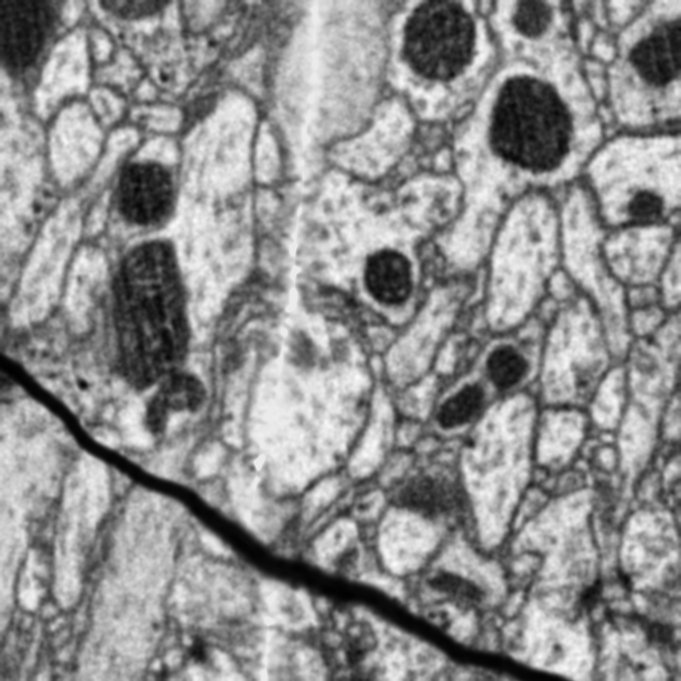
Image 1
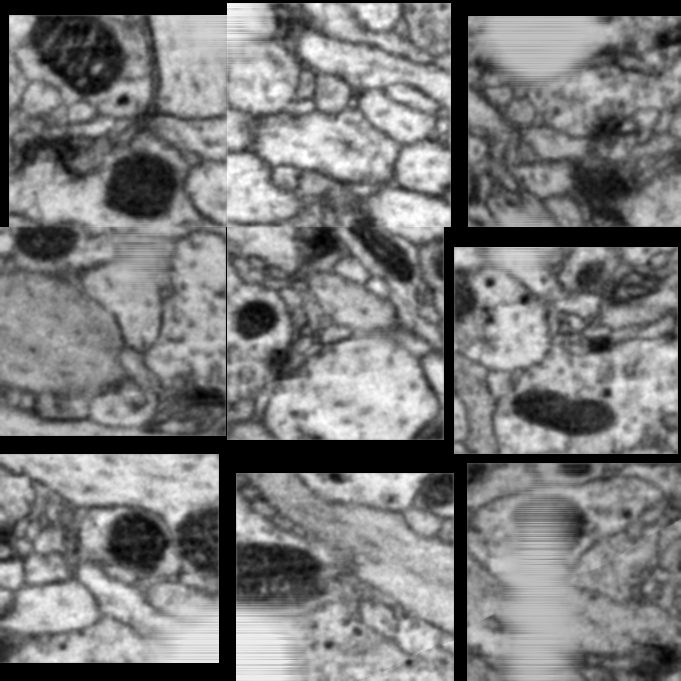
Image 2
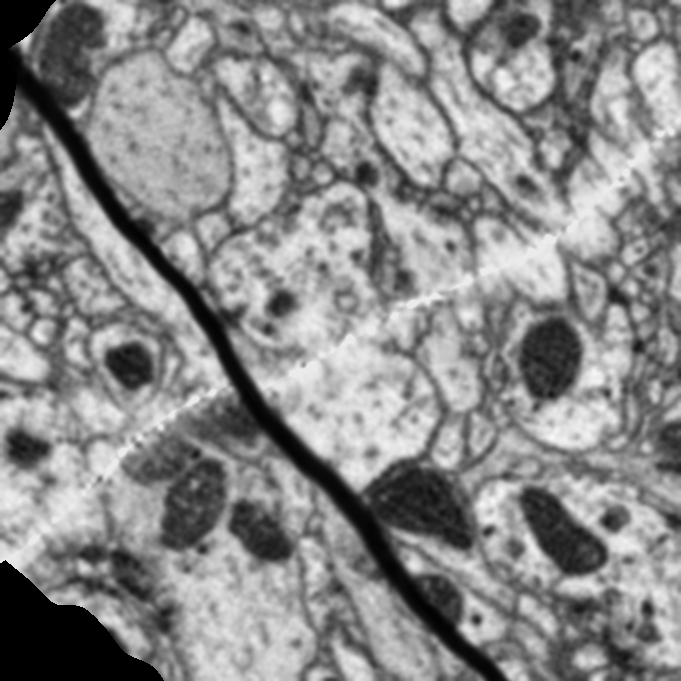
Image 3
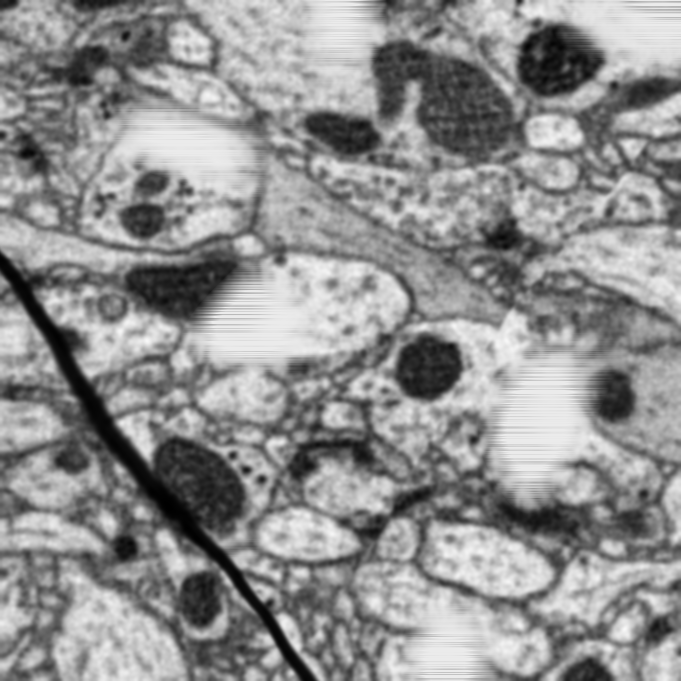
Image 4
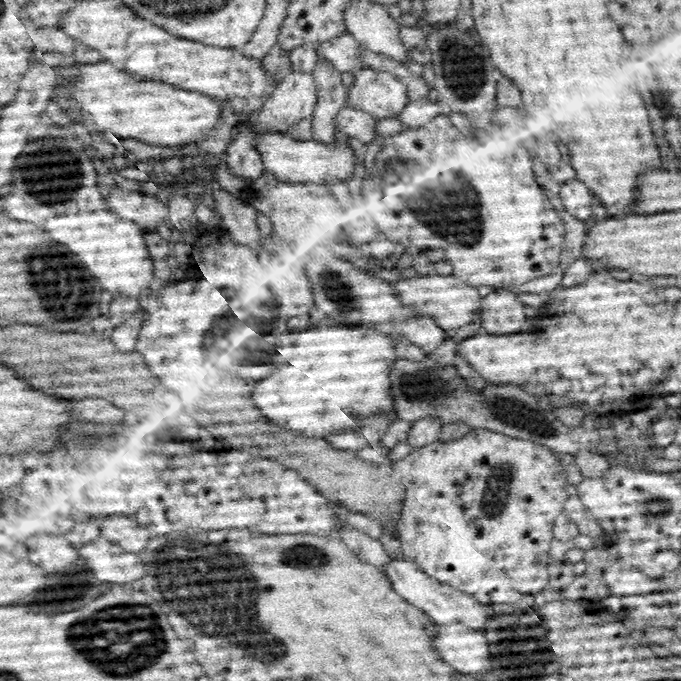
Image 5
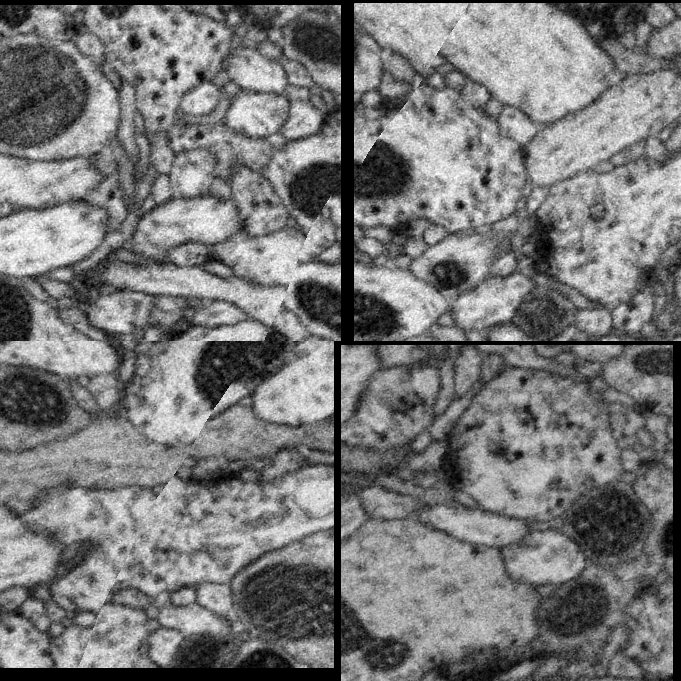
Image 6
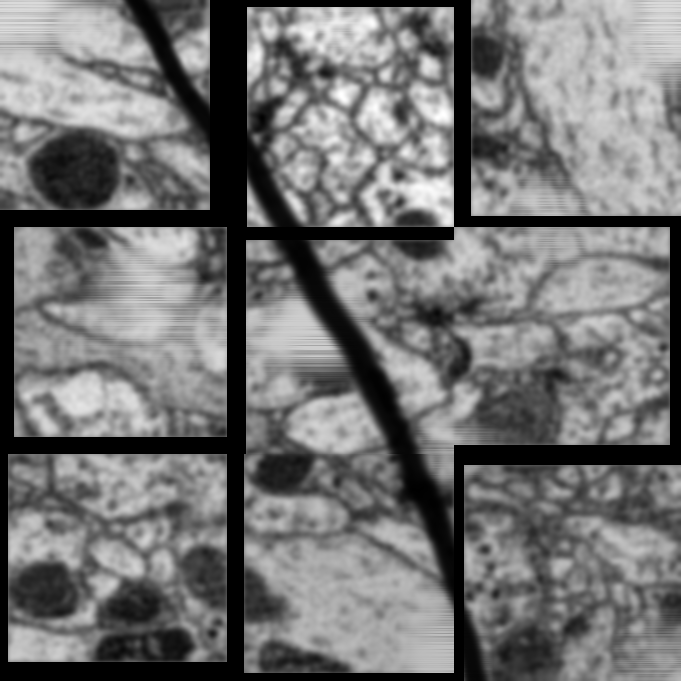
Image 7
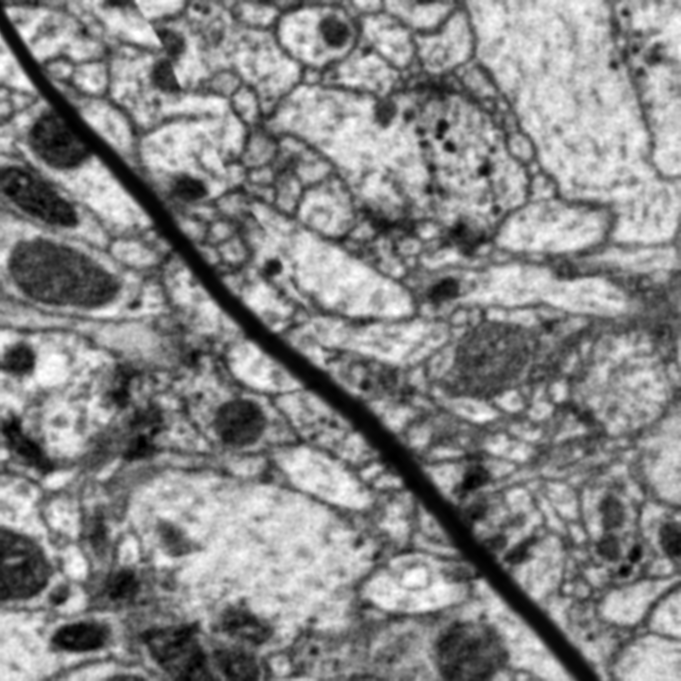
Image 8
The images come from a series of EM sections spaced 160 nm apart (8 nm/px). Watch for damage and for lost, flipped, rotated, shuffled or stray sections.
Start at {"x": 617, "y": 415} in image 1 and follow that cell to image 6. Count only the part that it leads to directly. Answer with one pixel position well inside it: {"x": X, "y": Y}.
{"x": 201, "y": 100}

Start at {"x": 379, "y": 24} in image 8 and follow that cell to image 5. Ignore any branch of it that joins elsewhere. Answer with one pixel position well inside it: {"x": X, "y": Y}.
{"x": 368, "y": 19}

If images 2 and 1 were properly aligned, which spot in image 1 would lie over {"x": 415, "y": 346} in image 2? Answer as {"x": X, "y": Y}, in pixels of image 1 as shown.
{"x": 366, "y": 438}

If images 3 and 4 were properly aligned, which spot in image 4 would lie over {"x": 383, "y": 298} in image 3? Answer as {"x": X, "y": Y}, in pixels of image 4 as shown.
{"x": 359, "y": 427}

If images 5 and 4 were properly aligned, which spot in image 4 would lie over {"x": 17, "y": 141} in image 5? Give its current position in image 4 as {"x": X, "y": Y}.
{"x": 666, "y": 547}

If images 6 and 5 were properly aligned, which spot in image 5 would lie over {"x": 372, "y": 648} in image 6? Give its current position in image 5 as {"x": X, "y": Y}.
{"x": 246, "y": 641}

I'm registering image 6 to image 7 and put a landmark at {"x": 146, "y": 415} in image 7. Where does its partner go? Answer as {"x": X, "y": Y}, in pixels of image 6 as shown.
{"x": 122, "y": 503}

